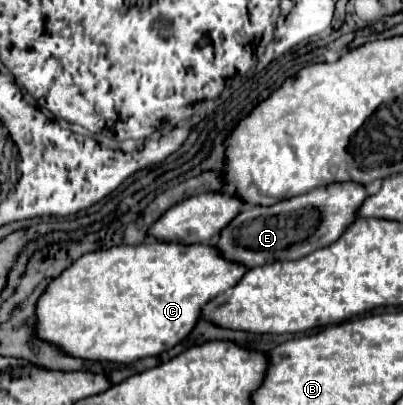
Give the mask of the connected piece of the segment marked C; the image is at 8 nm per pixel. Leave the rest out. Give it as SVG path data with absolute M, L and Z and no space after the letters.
M155 240L139 246L113 246L107 250L83 254L61 276L57 276L37 302L37 336L53 342L71 356L87 360L109 360L119 364L137 358L159 356L183 342L199 322L199 308L219 292L231 288L245 276L243 264L223 260L211 244L175 244Z

